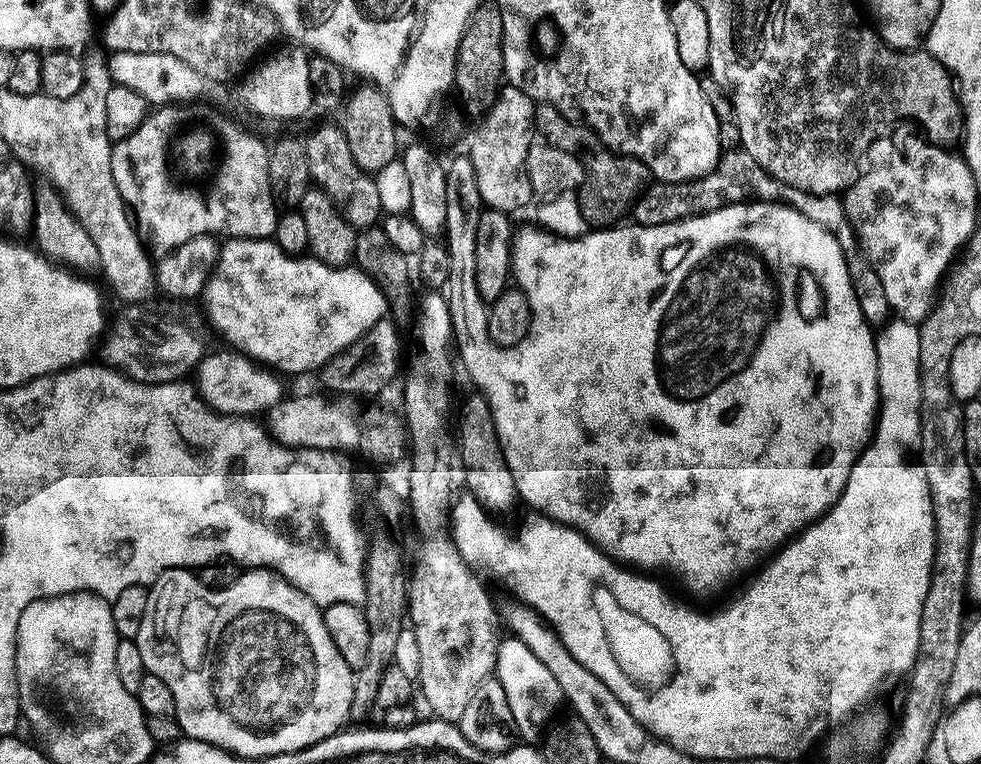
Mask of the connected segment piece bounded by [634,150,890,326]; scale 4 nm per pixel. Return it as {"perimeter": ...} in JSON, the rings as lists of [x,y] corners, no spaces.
{"perimeter":[[[743,150],[725,151],[716,164],[715,170],[701,180],[682,184],[649,183],[634,205],[634,216],[642,226],[662,226],[684,220],[688,216],[710,214],[719,208],[745,202],[787,204],[788,207],[806,214],[806,218],[810,218],[810,222],[818,222],[818,226],[822,226],[832,234],[842,250],[845,262],[848,264],[848,273],[852,275],[852,283],[860,286],[856,289],[856,297],[862,314],[864,317],[870,318],[873,325],[880,326],[885,323],[884,315],[889,315],[890,312],[886,302],[886,290],[882,290],[878,286],[863,288],[863,284],[867,280],[869,282],[875,281],[876,271],[868,267],[867,263],[862,262],[860,246],[856,243],[856,231],[852,229],[852,224],[848,220],[843,199],[836,194],[819,196],[813,192],[798,190],[794,186],[771,176],[766,169],[758,166],[758,162],[754,162],[754,158],[750,158],[748,152]]]}

